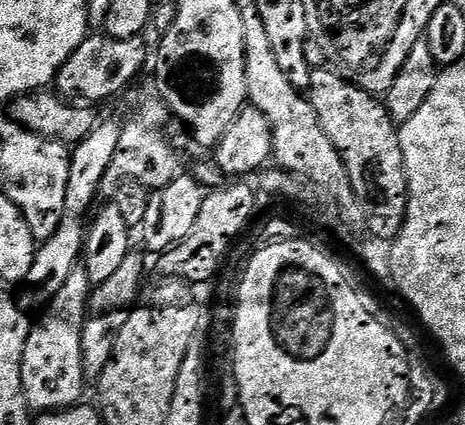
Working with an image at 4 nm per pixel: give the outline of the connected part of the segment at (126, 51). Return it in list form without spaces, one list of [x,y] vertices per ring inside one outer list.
[[[92,32],[78,44],[74,56],[62,64],[58,72],[54,86],[60,97],[69,100],[75,99],[75,94],[81,94],[83,101],[88,104],[104,102],[115,94],[120,94],[140,73],[144,65],[149,65],[150,50],[144,43],[143,37],[139,38],[115,38],[107,32]]]

